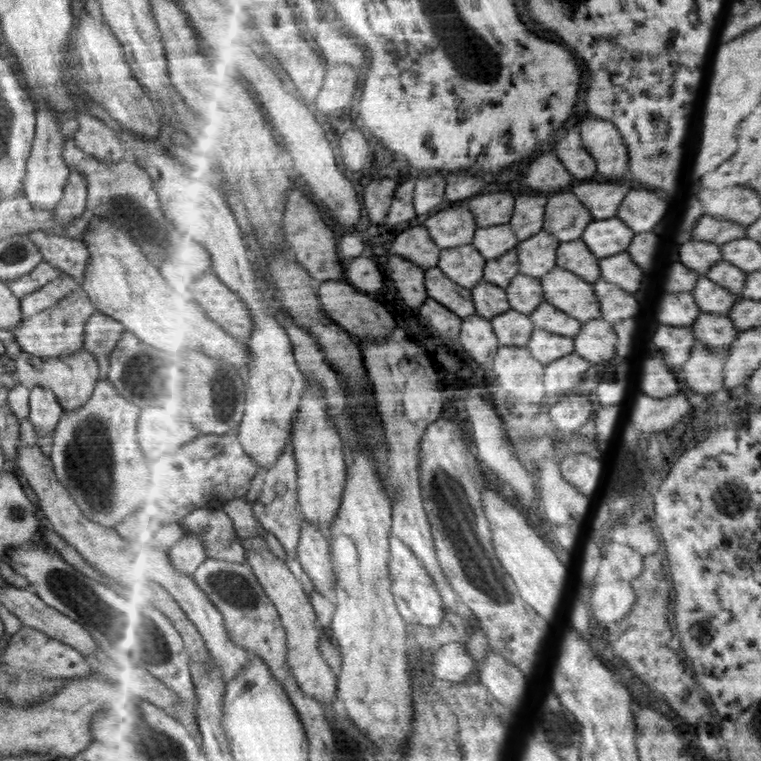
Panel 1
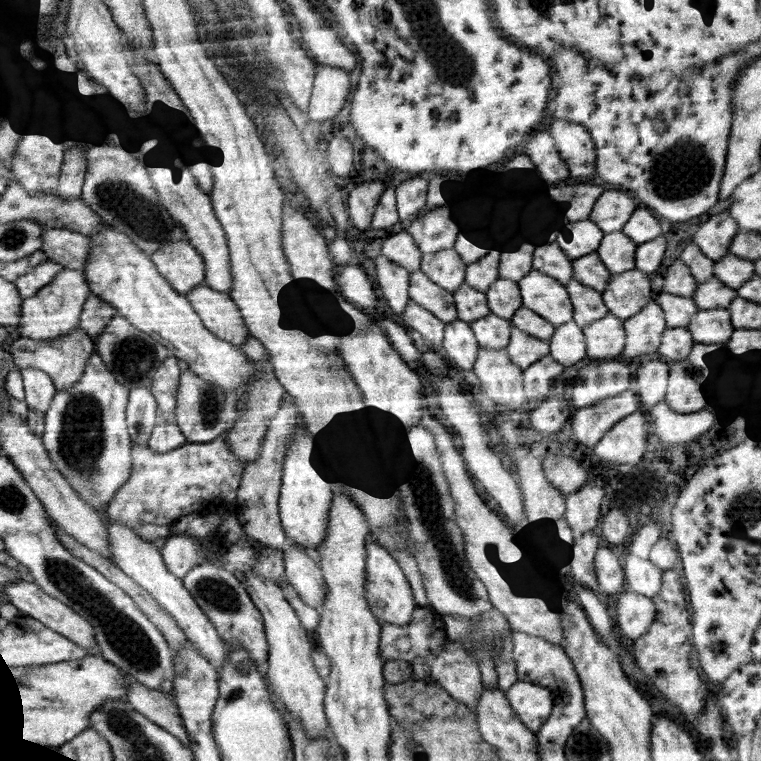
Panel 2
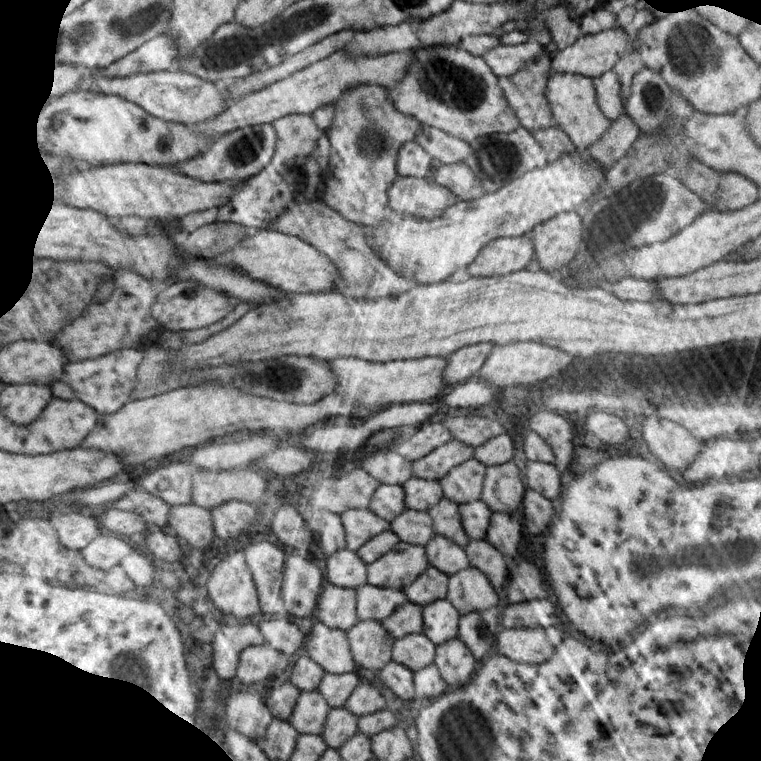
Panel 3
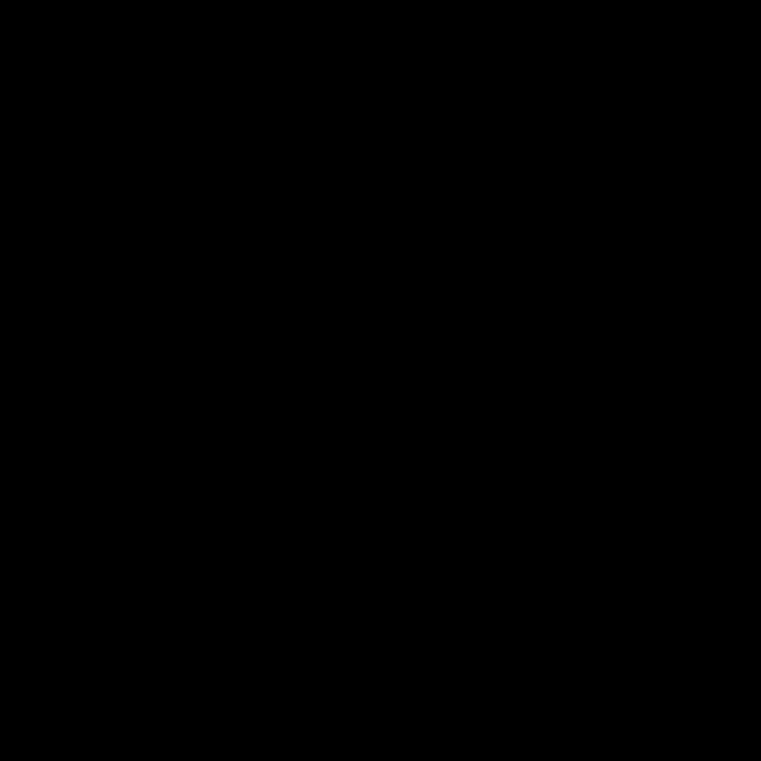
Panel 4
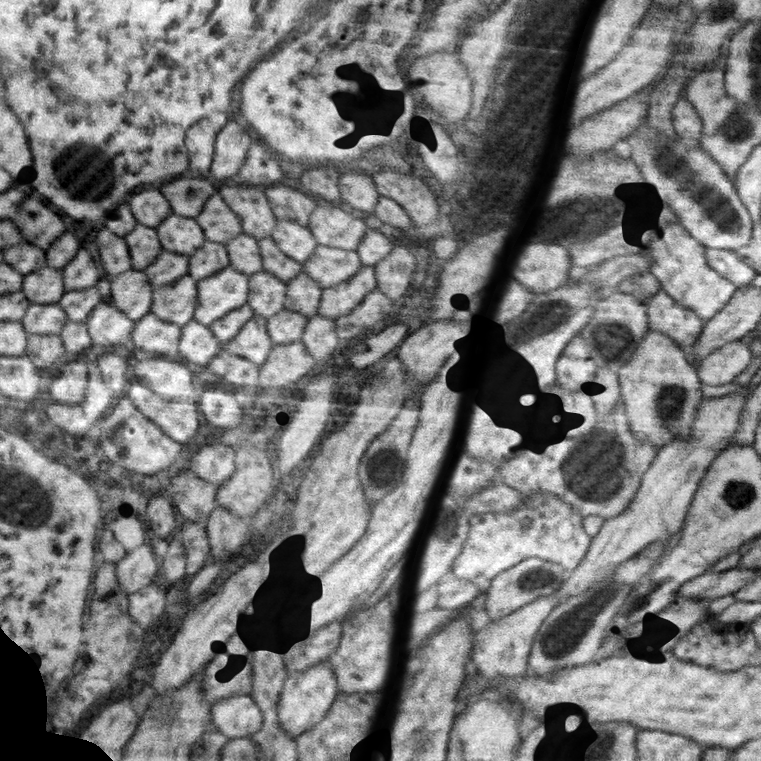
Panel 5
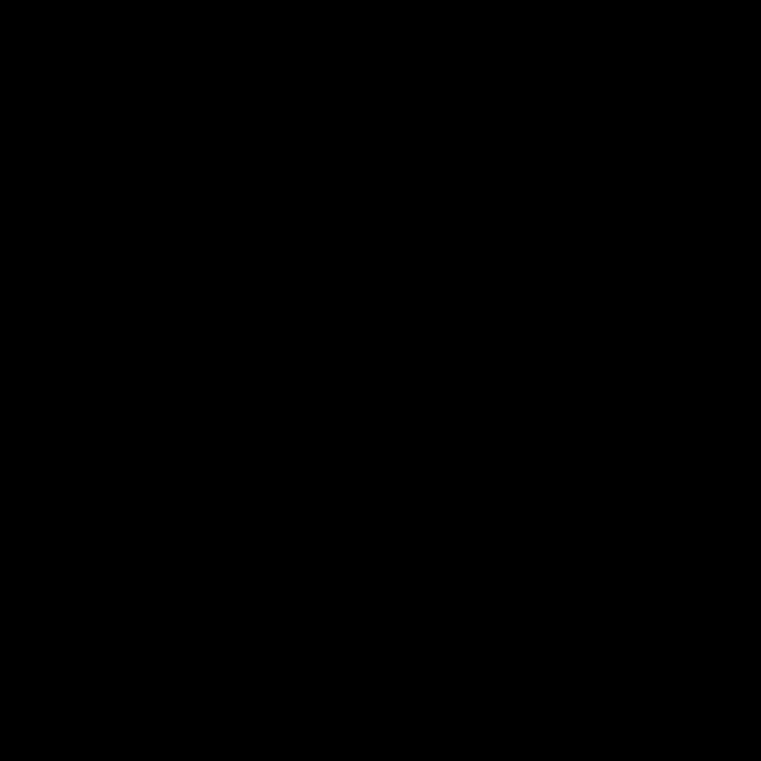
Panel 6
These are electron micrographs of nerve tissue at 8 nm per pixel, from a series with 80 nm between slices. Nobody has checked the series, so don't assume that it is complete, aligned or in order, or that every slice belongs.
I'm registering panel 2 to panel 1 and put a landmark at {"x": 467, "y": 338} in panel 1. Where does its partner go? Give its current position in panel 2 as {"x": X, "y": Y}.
{"x": 452, "y": 345}

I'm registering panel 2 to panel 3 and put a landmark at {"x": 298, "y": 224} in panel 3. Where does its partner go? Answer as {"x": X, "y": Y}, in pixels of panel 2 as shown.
{"x": 265, "y": 515}

